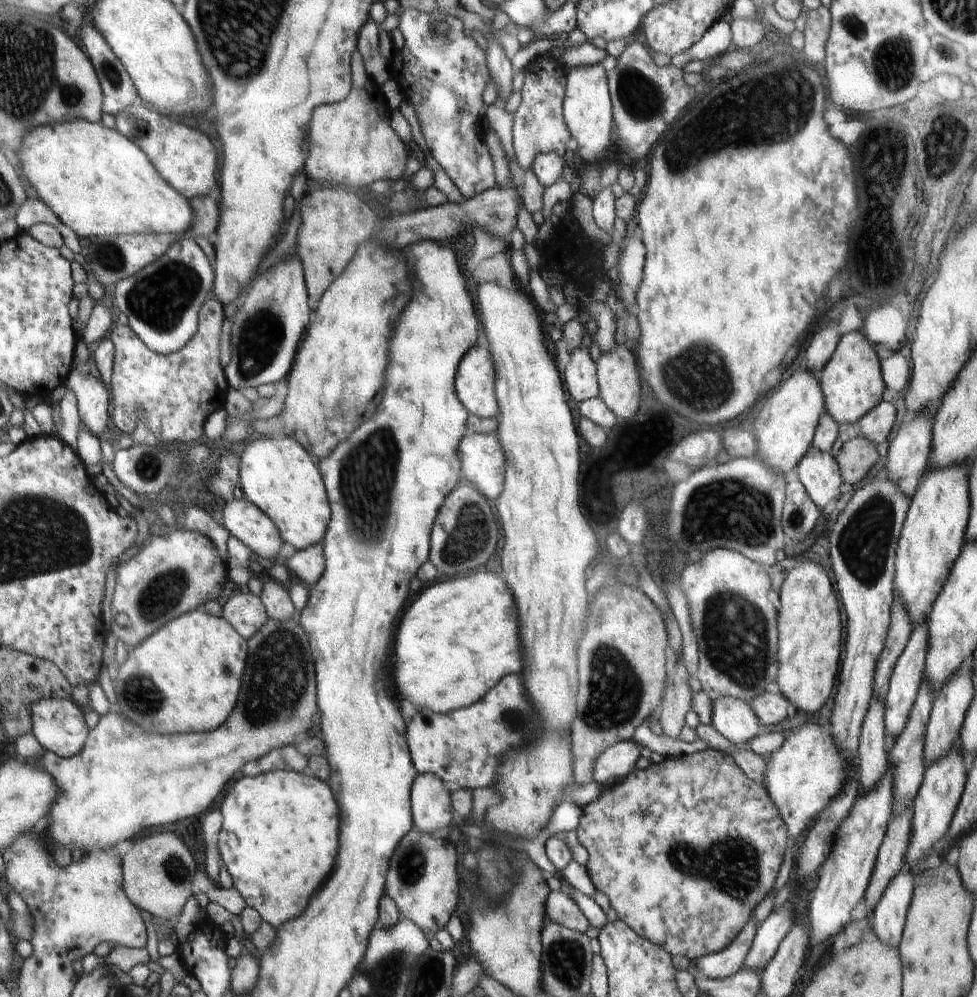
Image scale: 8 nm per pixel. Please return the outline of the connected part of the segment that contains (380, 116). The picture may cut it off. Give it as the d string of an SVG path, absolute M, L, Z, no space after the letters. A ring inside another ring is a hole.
M356 50L352 58L352 88L344 102L320 106L312 114L308 166L304 168L312 180L332 180L340 186L368 186L376 180L396 180L406 168L406 146L390 128L388 106L382 89L366 76L363 56Z

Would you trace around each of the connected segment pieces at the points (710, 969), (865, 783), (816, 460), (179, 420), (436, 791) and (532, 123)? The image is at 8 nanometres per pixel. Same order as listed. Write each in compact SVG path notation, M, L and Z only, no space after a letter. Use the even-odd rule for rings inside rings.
M753 915L753 919L747 922L746 928L738 934L726 949L704 955L694 964L708 978L725 979L731 977L742 968L743 962L746 960L746 956L754 942L756 932L758 931L756 931Z
M872 701L860 735L858 781L866 793L877 785L889 766L884 711L883 701Z
M812 446L798 465L798 478L808 496L821 511L828 502L840 498L842 477L836 458Z
M208 298L207 305L200 309L195 336L183 349L167 355L153 351L129 325L117 324L110 328L107 336L115 348L110 388L114 402L112 420L122 434L132 436L138 425L145 424L158 444L192 444L192 440L202 438L206 418L227 402L228 381L218 360L222 324L222 304ZM139 409L145 412L137 412Z
M431 773L419 774L412 790L412 811L419 832L434 832L438 826L448 828L452 820L450 792L444 782Z
M544 54L535 57L526 68L524 85L521 91L522 101L516 111L513 112L512 126L514 156L516 156L516 162L523 171L531 168L537 154L554 153L564 157L567 152L565 146L572 135L563 115L563 100L567 79L564 67L565 64L562 60Z

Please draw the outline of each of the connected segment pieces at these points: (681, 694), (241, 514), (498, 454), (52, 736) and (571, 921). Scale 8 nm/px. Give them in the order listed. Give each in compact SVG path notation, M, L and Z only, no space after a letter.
M681 658L675 662L674 674L670 677L672 684L664 693L658 720L662 725L664 735L676 739L682 734L686 725L686 716L691 712L691 706L696 706L696 692L692 690L692 682L688 681L687 666Z
M235 499L224 503L224 522L222 526L227 532L237 540L246 544L251 552L264 559L275 558L283 545L283 538L279 534L278 528L271 519L254 503L247 499Z
M471 433L460 442L464 477L485 498L496 500L506 481L507 456L495 434Z
M44 698L31 704L31 732L36 736L40 746L46 751L61 757L71 757L82 752L90 736L90 727L86 726L86 715L71 699Z
M562 891L552 892L547 898L546 918L550 918L552 922L582 934L586 933L590 926L588 918L576 906L572 896Z

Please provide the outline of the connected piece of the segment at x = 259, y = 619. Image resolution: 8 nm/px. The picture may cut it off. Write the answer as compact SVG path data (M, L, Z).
M251 592L236 594L222 605L222 617L243 636L250 639L267 622L268 617L260 598Z

